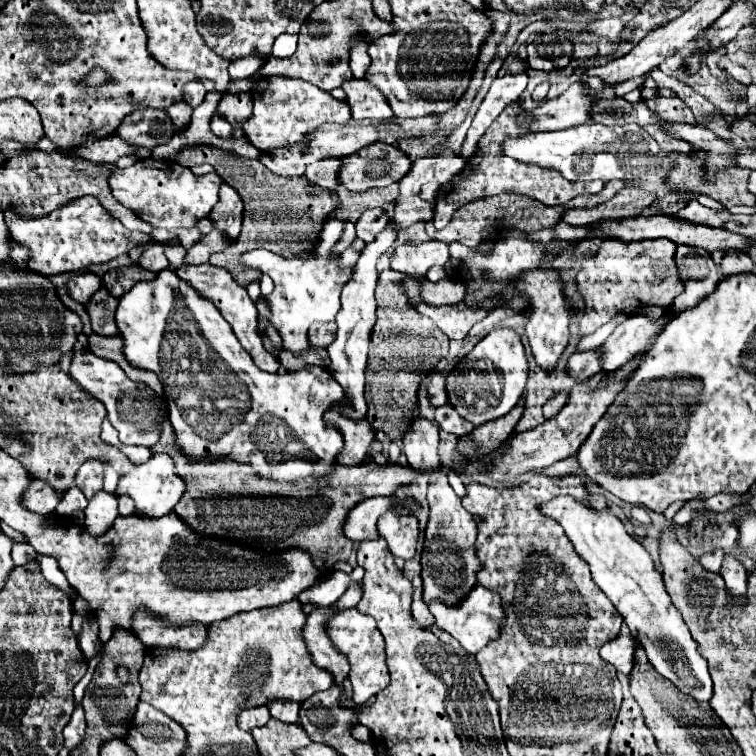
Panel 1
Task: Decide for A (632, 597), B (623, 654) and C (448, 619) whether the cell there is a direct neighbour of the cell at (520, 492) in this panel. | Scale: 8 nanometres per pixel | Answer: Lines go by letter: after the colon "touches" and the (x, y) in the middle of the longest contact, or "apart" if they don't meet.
A: touches (579, 554)
B: touches (603, 644)
C: touches (502, 612)

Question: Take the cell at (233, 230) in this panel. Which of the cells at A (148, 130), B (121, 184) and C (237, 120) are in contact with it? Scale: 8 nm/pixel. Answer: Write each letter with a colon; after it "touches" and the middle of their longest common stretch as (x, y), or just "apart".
A: apart
B: touches (217, 199)
C: apart

